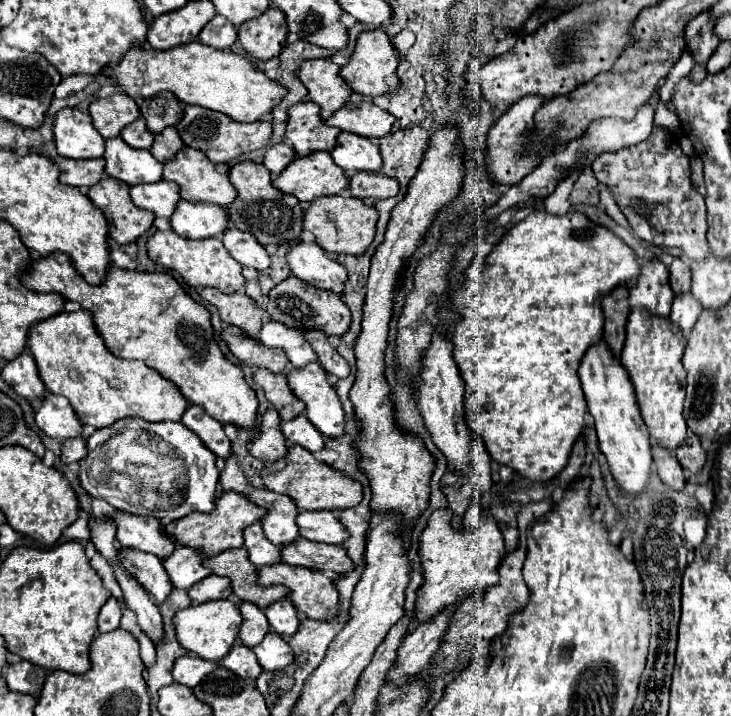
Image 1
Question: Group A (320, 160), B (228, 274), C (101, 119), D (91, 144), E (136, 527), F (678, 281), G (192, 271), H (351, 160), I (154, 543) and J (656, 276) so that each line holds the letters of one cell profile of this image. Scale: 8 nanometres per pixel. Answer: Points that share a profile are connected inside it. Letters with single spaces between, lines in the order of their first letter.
A
B G
C
D
E I
F
H
J

